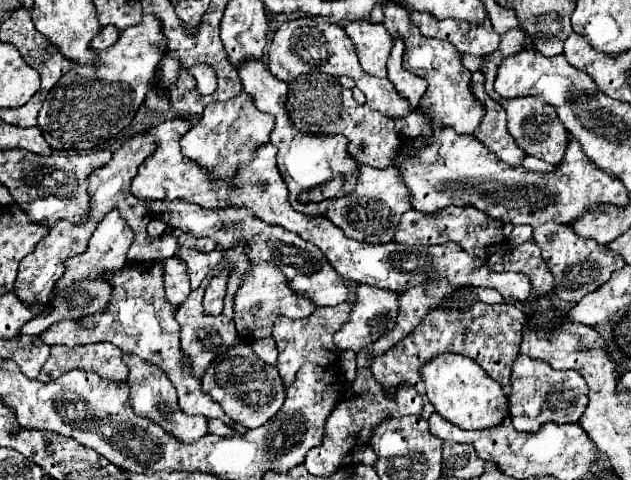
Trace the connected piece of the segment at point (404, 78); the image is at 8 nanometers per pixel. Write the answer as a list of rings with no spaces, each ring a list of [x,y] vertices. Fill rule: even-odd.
[[[396,39],[390,59],[388,59],[388,79],[394,83],[400,97],[408,99],[408,105],[418,109],[418,103],[426,91],[426,83],[424,83],[424,79],[412,75],[410,71],[406,71],[402,67],[402,55],[404,55],[404,43],[400,39]]]

